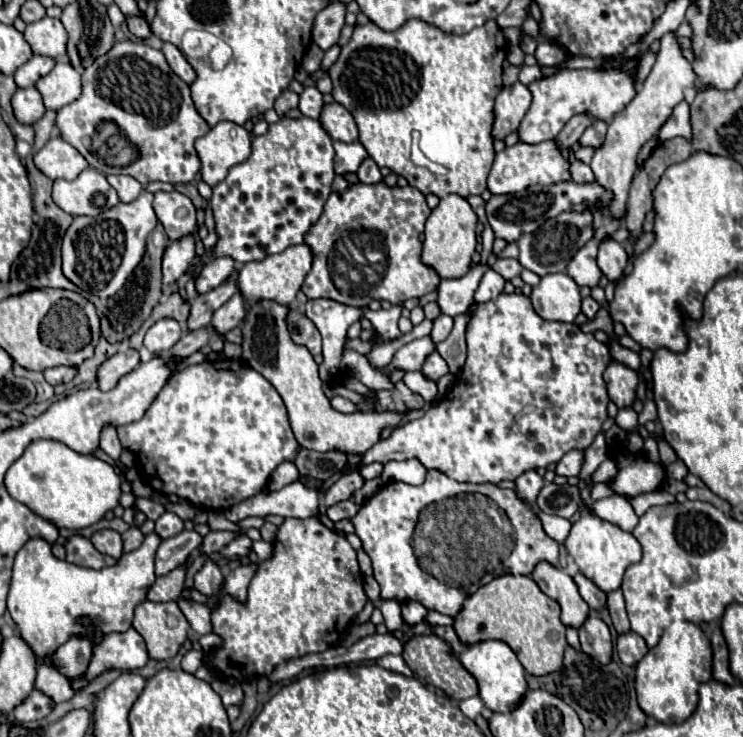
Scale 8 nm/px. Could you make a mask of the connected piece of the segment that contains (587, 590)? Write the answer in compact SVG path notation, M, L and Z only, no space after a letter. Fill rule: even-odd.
M576 573L576 575L574 575L574 583L578 585L578 591L580 591L582 599L584 599L594 611L600 611L600 609L606 605L606 593L602 593L588 577L584 577L582 573Z

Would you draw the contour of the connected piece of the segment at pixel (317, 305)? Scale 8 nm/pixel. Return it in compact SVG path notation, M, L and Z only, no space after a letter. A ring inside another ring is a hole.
M310 299L306 303L304 313L308 315L308 319L312 319L324 343L322 349L324 361L320 365L320 379L324 381L332 379L340 367L346 331L354 321L358 321L364 315L364 309L344 305L334 299Z

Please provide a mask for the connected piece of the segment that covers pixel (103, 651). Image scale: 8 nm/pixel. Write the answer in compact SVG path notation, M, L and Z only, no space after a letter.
M128 629L124 633L108 633L100 647L96 647L96 655L92 657L92 663L88 667L88 675L84 679L76 679L72 683L74 689L84 687L88 681L96 679L108 669L120 669L120 671L134 671L148 663L148 651L144 645L142 635L136 629Z

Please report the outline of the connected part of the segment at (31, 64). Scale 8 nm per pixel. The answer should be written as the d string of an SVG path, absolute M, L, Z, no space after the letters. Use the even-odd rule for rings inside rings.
M34 55L32 59L28 59L24 65L20 65L14 73L14 81L16 87L24 89L24 87L32 87L40 77L48 75L48 71L56 65L54 59L42 57L42 55Z

